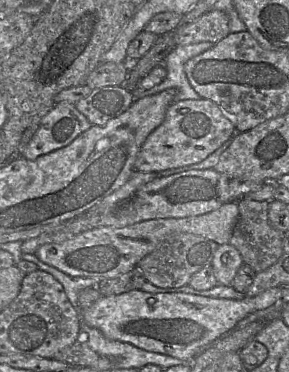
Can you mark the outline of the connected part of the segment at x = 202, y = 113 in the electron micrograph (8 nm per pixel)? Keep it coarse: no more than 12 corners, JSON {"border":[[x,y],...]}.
{"border":[[174,101],[134,170],[199,163],[236,133],[219,105]]}

